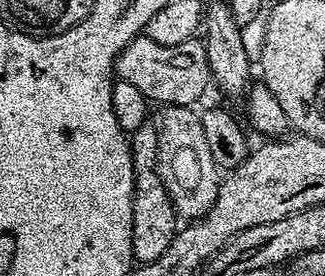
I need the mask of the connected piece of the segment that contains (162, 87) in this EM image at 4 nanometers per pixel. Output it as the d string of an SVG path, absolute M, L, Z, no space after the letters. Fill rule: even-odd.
M138 36L126 44L118 56L115 74L118 79L139 88L139 92L150 103L161 102L162 107L192 107L204 96L205 89L210 89L211 86L205 43L197 36L170 47L157 44L155 40L146 36Z

